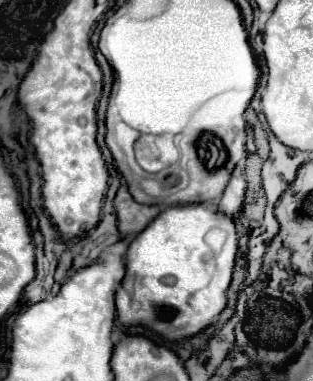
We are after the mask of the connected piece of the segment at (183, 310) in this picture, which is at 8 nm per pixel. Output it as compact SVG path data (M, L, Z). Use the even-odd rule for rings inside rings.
M211 203L203 205L175 205L159 213L129 245L127 249L127 271L117 291L117 321L125 327L143 325L163 339L181 341L201 333L207 325L227 305L227 287L231 283L235 255L237 255L237 229L231 217L217 213L217 207ZM163 277L175 277L175 285L165 285Z

